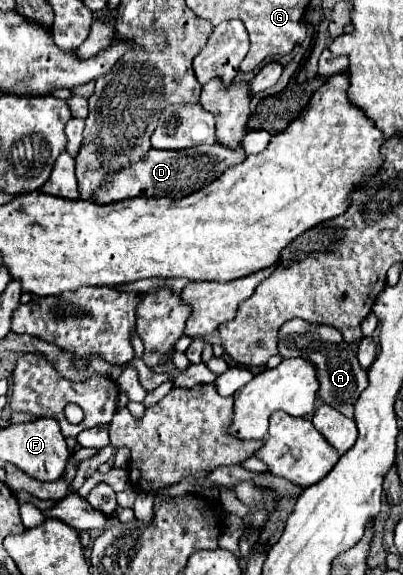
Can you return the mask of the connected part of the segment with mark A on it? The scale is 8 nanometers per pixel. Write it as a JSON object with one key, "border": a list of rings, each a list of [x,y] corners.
{"border":[[[299,318],[287,322],[279,334],[279,354],[283,358],[299,356],[311,362],[317,370],[319,394],[323,402],[339,410],[343,416],[353,418],[353,406],[367,386],[367,372],[359,366],[355,352],[337,330],[333,330],[331,326],[313,326],[309,322],[301,322]]]}

